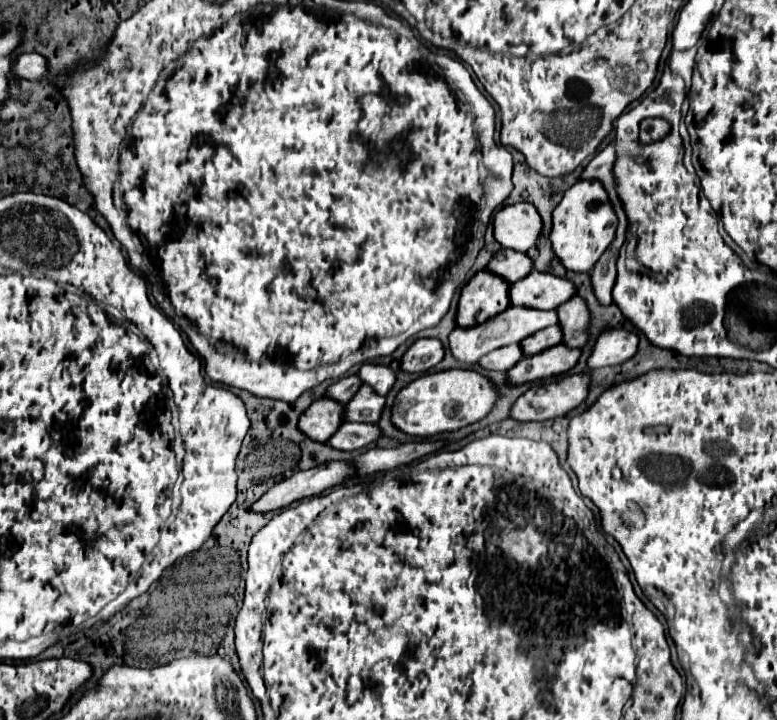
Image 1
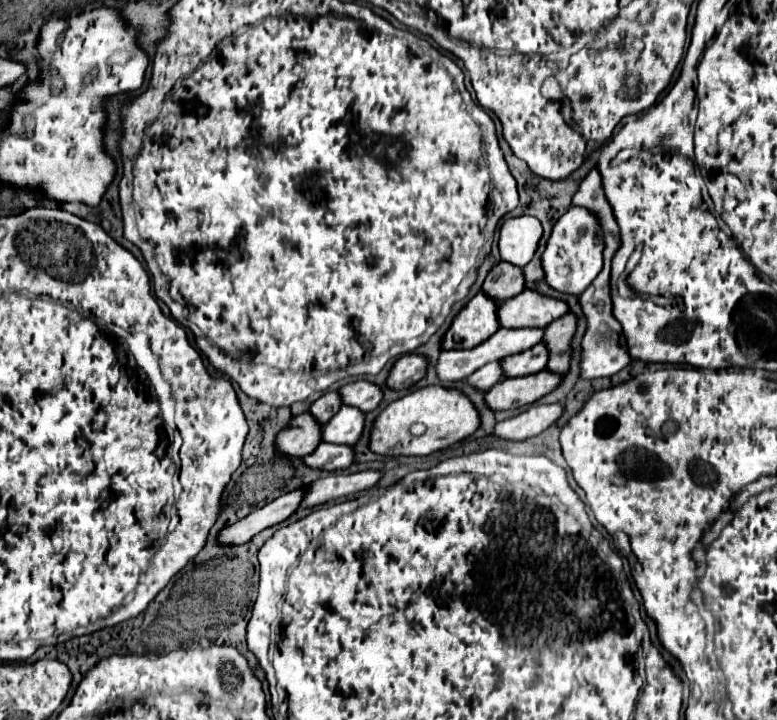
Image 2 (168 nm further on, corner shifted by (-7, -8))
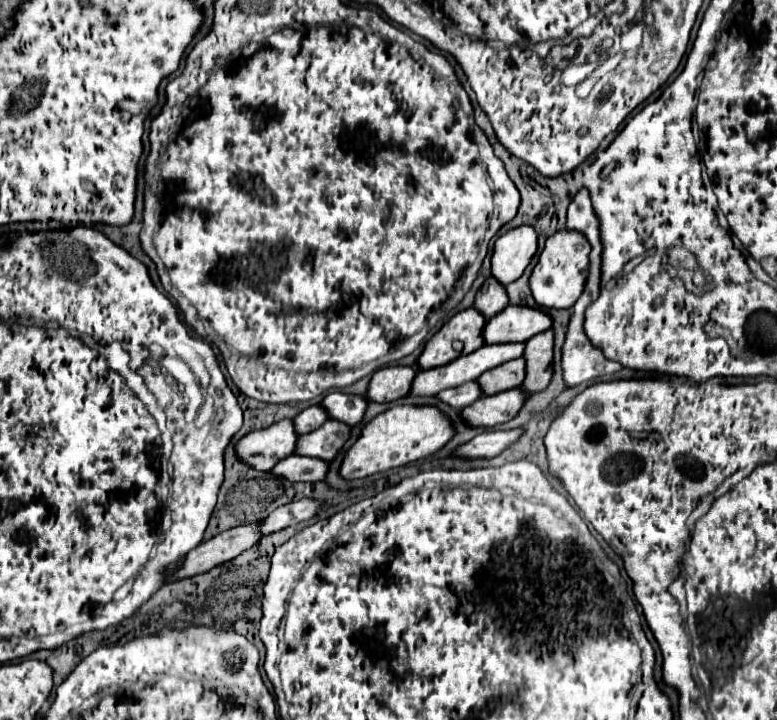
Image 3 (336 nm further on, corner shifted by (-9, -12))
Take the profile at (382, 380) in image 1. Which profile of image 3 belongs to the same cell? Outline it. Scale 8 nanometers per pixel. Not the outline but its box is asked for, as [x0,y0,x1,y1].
[322,393,368,425]

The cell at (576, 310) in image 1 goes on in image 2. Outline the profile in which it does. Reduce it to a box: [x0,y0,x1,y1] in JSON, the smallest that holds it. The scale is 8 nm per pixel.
[544,313,576,375]

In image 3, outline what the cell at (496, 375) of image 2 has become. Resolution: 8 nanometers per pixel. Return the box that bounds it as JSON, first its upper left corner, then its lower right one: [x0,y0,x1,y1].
[438,381,482,409]

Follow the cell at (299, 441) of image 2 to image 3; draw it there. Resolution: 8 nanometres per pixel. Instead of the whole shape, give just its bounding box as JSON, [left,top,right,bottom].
[236,419,298,471]

